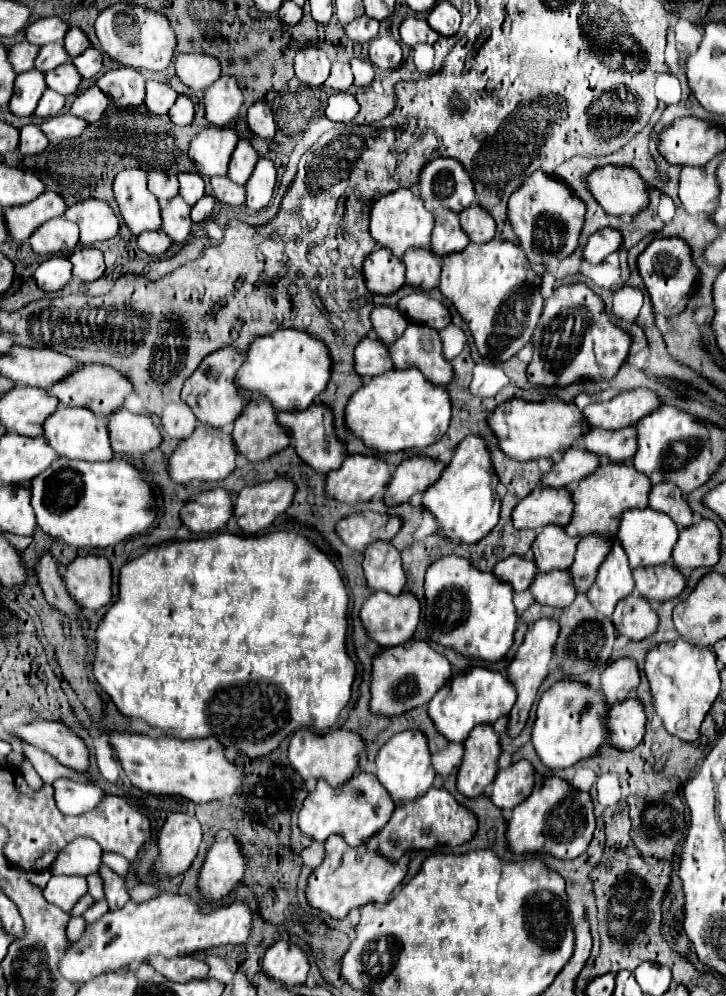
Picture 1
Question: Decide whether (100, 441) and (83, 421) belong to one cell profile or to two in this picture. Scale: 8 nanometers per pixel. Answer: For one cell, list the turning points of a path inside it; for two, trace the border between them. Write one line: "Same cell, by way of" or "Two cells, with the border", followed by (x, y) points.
Same cell, by way of (90, 432)

